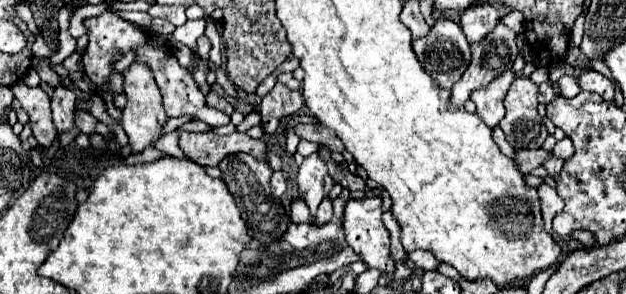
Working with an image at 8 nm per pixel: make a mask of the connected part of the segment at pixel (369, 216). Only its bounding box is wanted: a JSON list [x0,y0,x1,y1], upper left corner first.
[343,197,395,275]

